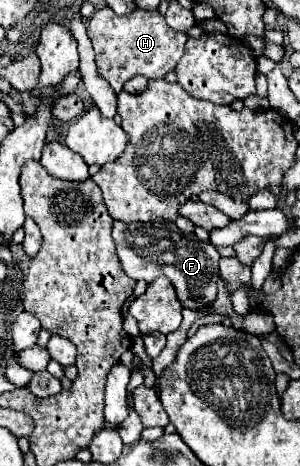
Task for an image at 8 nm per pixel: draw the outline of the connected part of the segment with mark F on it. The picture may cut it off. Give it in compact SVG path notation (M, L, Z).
M113 222L113 240L123 270L133 280L145 280L147 284L159 276L167 276L183 306L193 310L205 310L217 296L219 276L219 252L213 244L199 240L193 232L181 232L175 224L143 224L143 222Z

